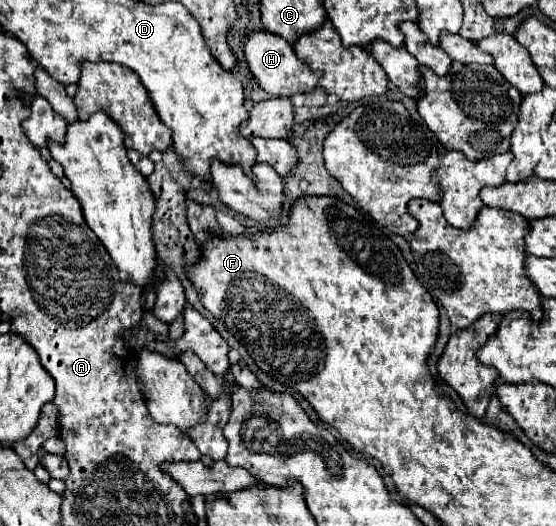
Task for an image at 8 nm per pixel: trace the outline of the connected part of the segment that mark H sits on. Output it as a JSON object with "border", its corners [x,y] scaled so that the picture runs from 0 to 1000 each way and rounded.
{"border":[[[459,59],[437,86],[441,112],[466,165],[491,184],[527,184],[534,177],[559,177],[574,158],[574,139],[559,135],[541,112],[534,112],[527,89],[484,59]]]}

